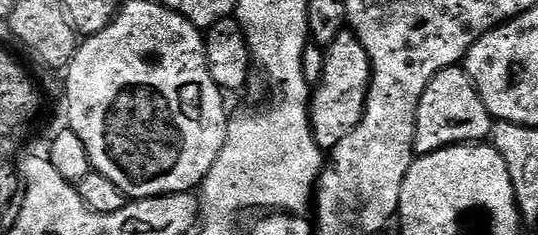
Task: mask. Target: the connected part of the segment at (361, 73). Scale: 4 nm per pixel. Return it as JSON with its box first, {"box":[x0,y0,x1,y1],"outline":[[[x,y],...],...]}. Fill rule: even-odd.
{"box":[310,30,372,150],"outline":[[[351,30],[340,32],[338,38],[334,38],[334,42],[327,45],[324,52],[324,65],[322,66],[320,81],[315,85],[314,91],[310,96],[312,133],[321,150],[336,148],[338,142],[342,142],[342,138],[346,138],[346,134],[353,132],[358,126],[358,122],[362,122],[364,103],[368,97],[368,84],[371,80],[372,63],[360,40],[357,39],[355,32]]]}

